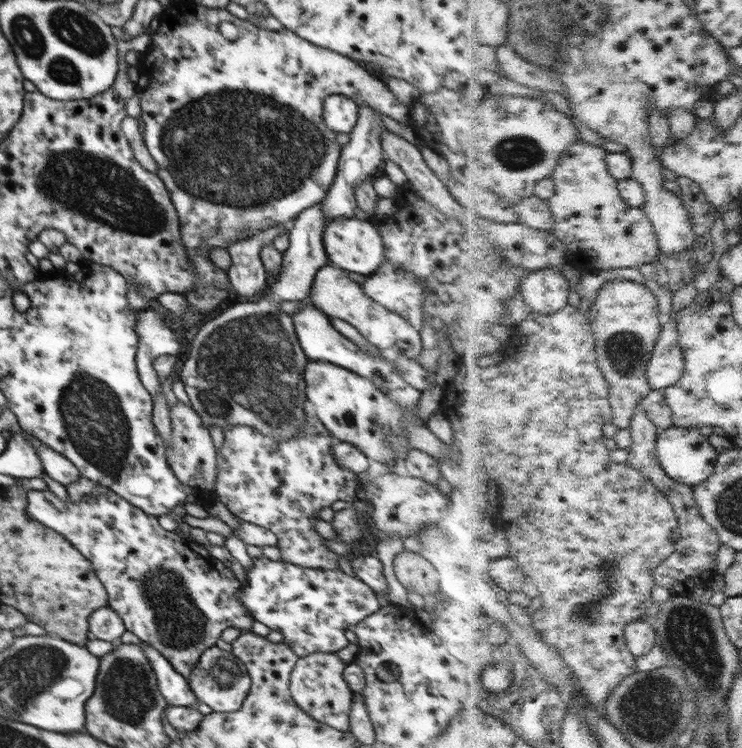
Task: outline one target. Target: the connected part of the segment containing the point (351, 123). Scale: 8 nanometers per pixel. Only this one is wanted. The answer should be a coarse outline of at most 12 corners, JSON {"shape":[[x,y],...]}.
{"shape":[[344,95],[323,102],[324,123],[348,136],[357,124],[358,104]]}

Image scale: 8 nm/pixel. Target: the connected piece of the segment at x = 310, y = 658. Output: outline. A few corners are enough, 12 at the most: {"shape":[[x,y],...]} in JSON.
{"shape":[[337,653],[299,657],[291,698],[348,731],[353,691]]}

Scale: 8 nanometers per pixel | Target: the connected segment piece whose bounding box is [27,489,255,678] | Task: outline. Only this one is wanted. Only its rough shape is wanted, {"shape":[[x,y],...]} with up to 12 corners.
{"shape":[[29,490],[184,678],[255,618],[234,572],[114,491]]}

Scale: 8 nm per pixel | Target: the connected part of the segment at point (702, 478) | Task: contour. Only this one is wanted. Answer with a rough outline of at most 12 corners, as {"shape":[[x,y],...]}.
{"shape":[[700,427],[660,431],[659,457],[678,482],[697,486],[721,453]]}

